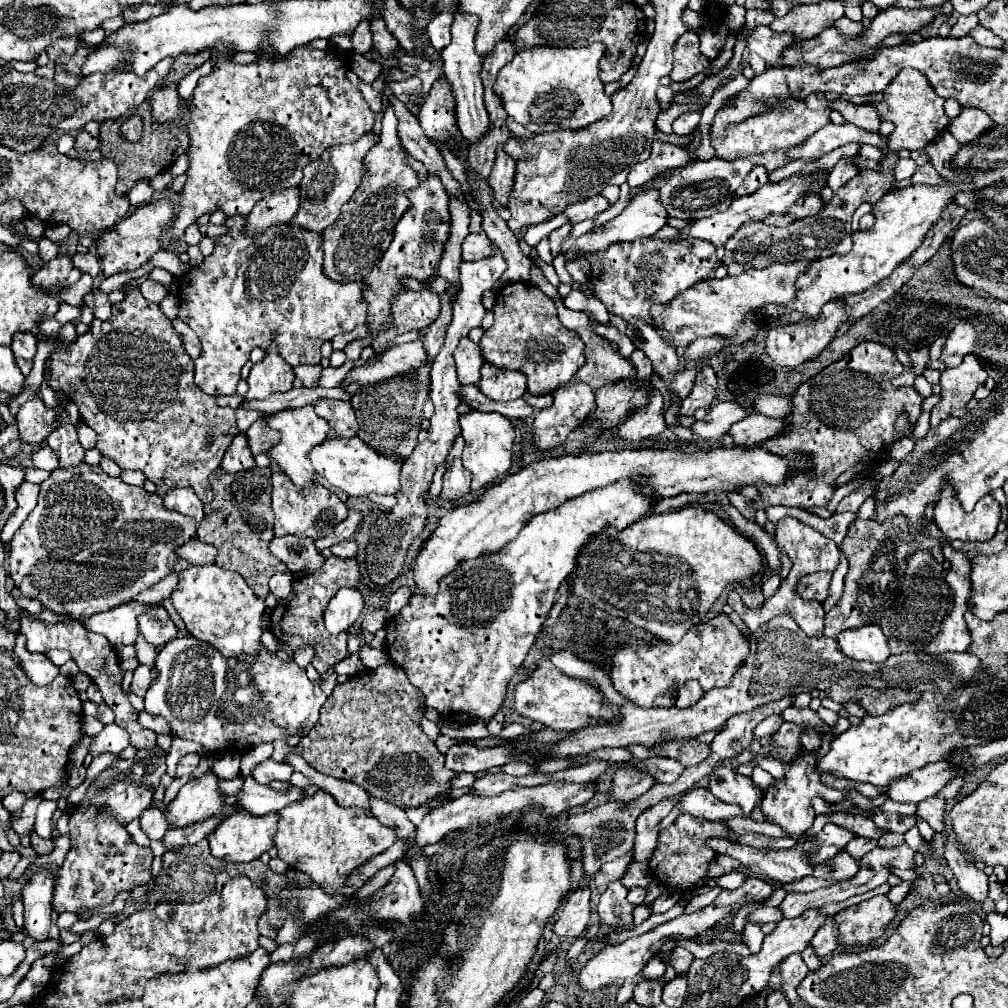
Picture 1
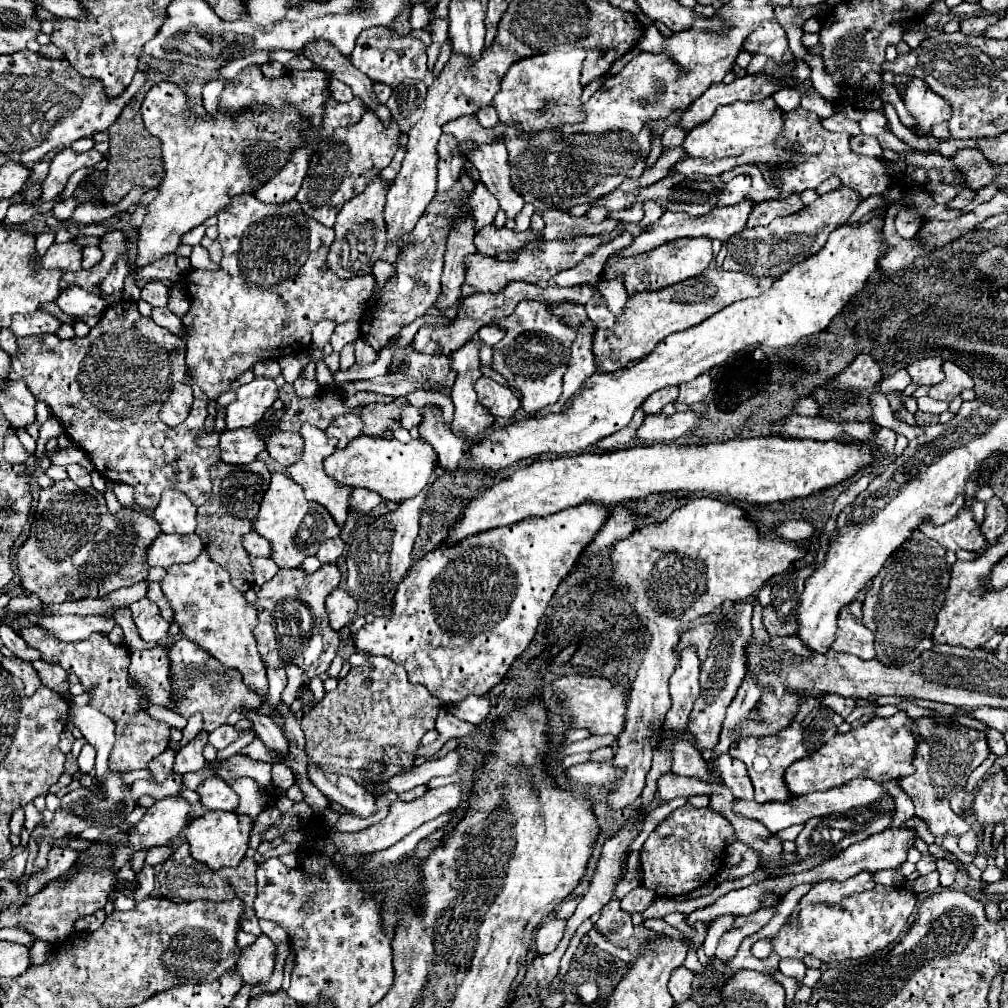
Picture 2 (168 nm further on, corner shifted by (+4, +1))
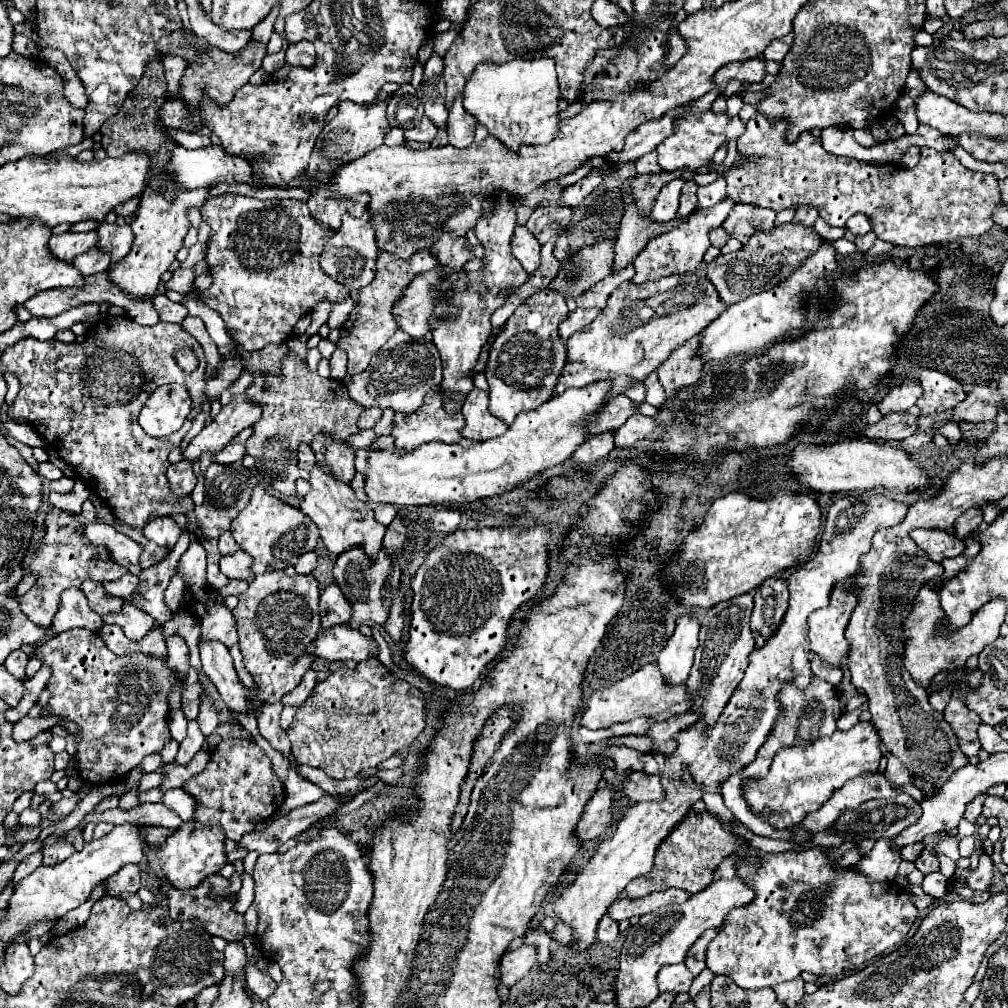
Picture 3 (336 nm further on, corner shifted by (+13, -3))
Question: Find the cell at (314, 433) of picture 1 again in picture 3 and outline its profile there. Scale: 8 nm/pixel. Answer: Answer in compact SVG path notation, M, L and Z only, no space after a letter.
M315 466L311 472L311 490L307 492L307 496L303 496L303 502L299 508L319 528L321 540L329 554L339 556L345 550L361 546L371 560L377 558L377 554L381 550L383 536L385 536L385 526L375 520L373 508L369 502L357 500L355 492L351 490L349 484L339 482L335 476L323 472L319 466Z

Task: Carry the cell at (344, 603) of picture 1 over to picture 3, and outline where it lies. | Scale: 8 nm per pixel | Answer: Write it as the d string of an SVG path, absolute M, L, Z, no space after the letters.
M331 584L321 592L319 614L321 614L321 626L323 628L347 624L351 620L353 608L351 608L351 604L347 602L347 598L343 596L343 592L337 584Z

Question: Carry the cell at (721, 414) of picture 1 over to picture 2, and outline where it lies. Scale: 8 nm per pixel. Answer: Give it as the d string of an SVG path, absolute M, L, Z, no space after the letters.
M692 410L676 412L672 416L666 416L662 412L660 414L648 414L644 424L638 428L638 438L668 444L668 442L678 440L682 434L698 428L700 420L702 420L702 416L698 416Z

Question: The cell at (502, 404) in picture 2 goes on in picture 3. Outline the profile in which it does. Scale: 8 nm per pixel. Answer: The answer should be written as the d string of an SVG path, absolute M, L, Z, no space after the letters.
M473 388L463 404L463 416L465 416L465 428L461 430L463 438L469 440L489 440L499 434L505 434L507 426L499 418L491 416L487 410L489 404L489 394Z

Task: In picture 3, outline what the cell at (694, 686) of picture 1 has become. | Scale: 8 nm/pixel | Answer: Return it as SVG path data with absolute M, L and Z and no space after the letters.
M681 616L675 624L675 632L665 650L659 652L659 668L669 684L679 684L689 678L693 666L693 654L699 646L699 620L693 616Z

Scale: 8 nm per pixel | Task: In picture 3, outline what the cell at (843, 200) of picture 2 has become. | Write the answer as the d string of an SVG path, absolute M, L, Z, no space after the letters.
M785 224L773 228L771 232L759 232L749 238L749 242L731 254L721 254L713 262L707 264L707 278L719 290L725 308L749 298L751 294L759 294L759 290L771 290L779 286L779 282L787 280L801 264L821 246L821 238L813 228L803 228L801 224Z

